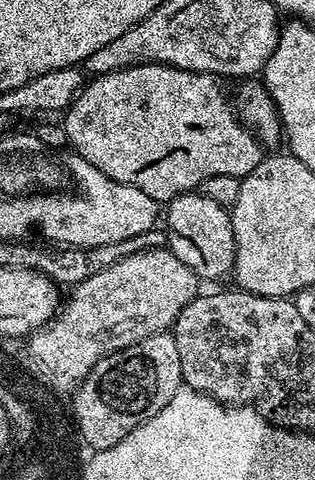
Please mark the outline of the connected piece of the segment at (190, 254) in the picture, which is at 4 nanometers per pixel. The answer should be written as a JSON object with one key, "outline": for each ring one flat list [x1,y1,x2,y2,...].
{"outline":[[189,193,174,197,166,205,166,211,168,211,166,243,170,250,176,254,178,261,182,261,182,265,189,267,197,279,201,281,220,279,223,275,231,276,233,274,236,266,236,242,234,241,234,229,229,208,218,205,218,201,206,197,203,193]]}

